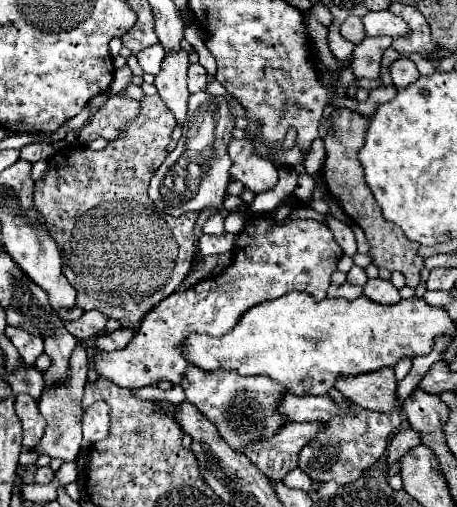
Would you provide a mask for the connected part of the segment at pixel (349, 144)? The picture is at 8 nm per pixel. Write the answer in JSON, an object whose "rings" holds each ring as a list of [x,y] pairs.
{"rings":[[[336,109],[332,113],[334,119],[334,133],[326,135],[324,143],[326,143],[326,159],[324,159],[324,183],[330,191],[332,197],[340,199],[340,205],[344,209],[344,213],[358,225],[364,229],[366,233],[366,241],[370,245],[368,255],[372,257],[372,265],[376,265],[378,269],[384,267],[388,271],[398,271],[406,277],[406,285],[408,287],[418,287],[420,283],[420,271],[424,269],[424,257],[418,255],[420,245],[412,243],[404,237],[402,229],[398,229],[398,225],[386,221],[380,213],[380,207],[376,203],[376,199],[372,197],[370,189],[366,187],[364,181],[364,171],[362,165],[358,161],[358,151],[364,143],[364,133],[368,129],[368,119],[364,119],[362,115],[350,111],[350,109]]]}

